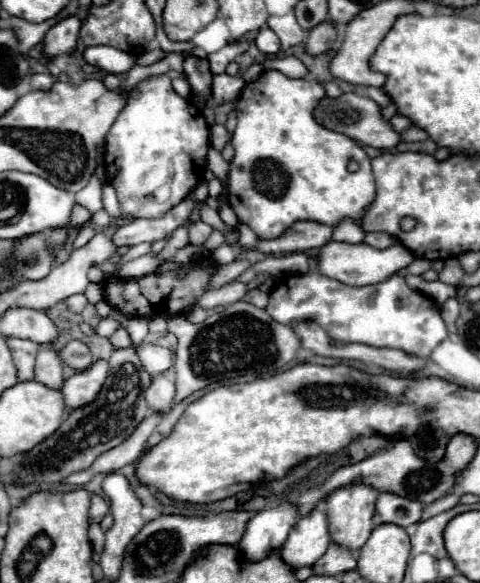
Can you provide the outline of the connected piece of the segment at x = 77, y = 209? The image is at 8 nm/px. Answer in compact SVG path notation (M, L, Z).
M75 205L73 207L73 213L71 213L71 225L83 225L87 219L91 219L91 213L85 209L85 207L81 207L81 205Z

